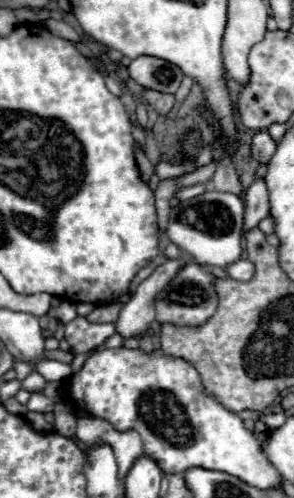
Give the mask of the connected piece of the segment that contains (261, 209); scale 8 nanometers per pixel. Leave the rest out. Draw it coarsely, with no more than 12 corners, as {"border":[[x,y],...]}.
{"border":[[256,179],[246,191],[244,231],[270,215],[268,189]]}

